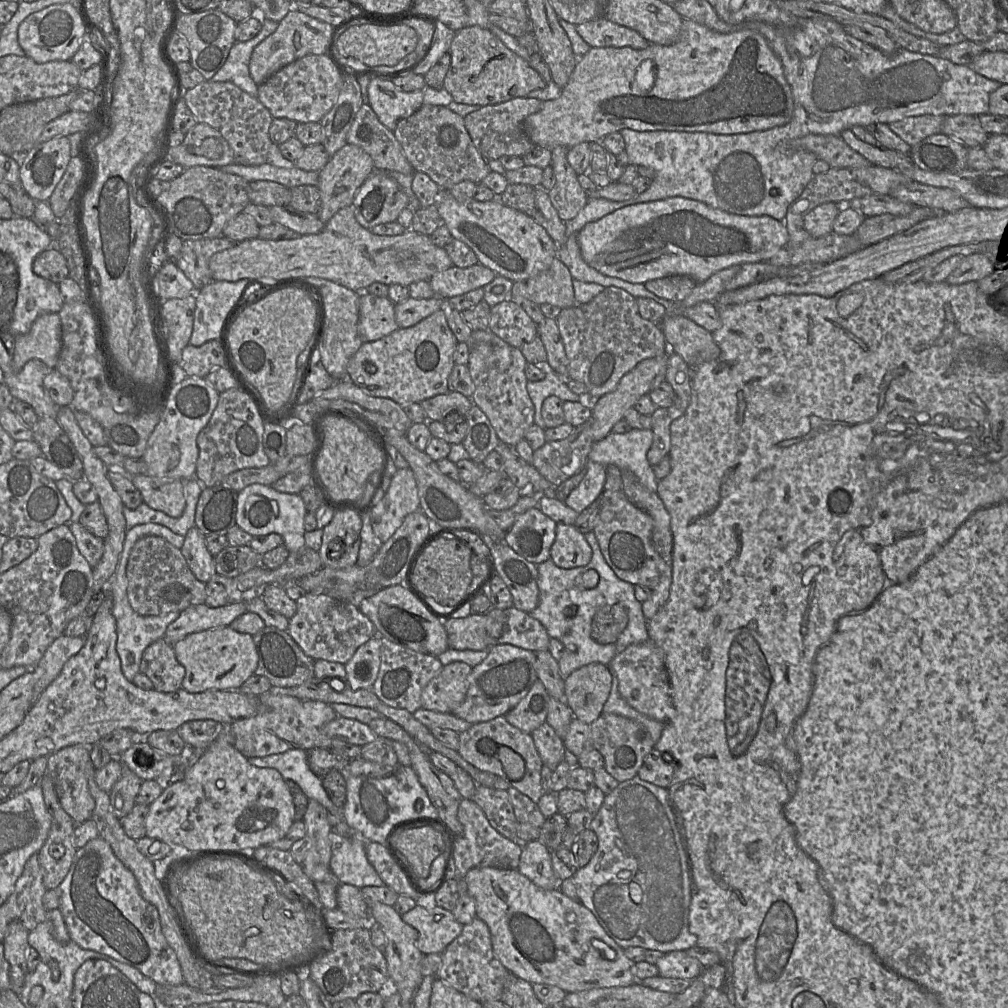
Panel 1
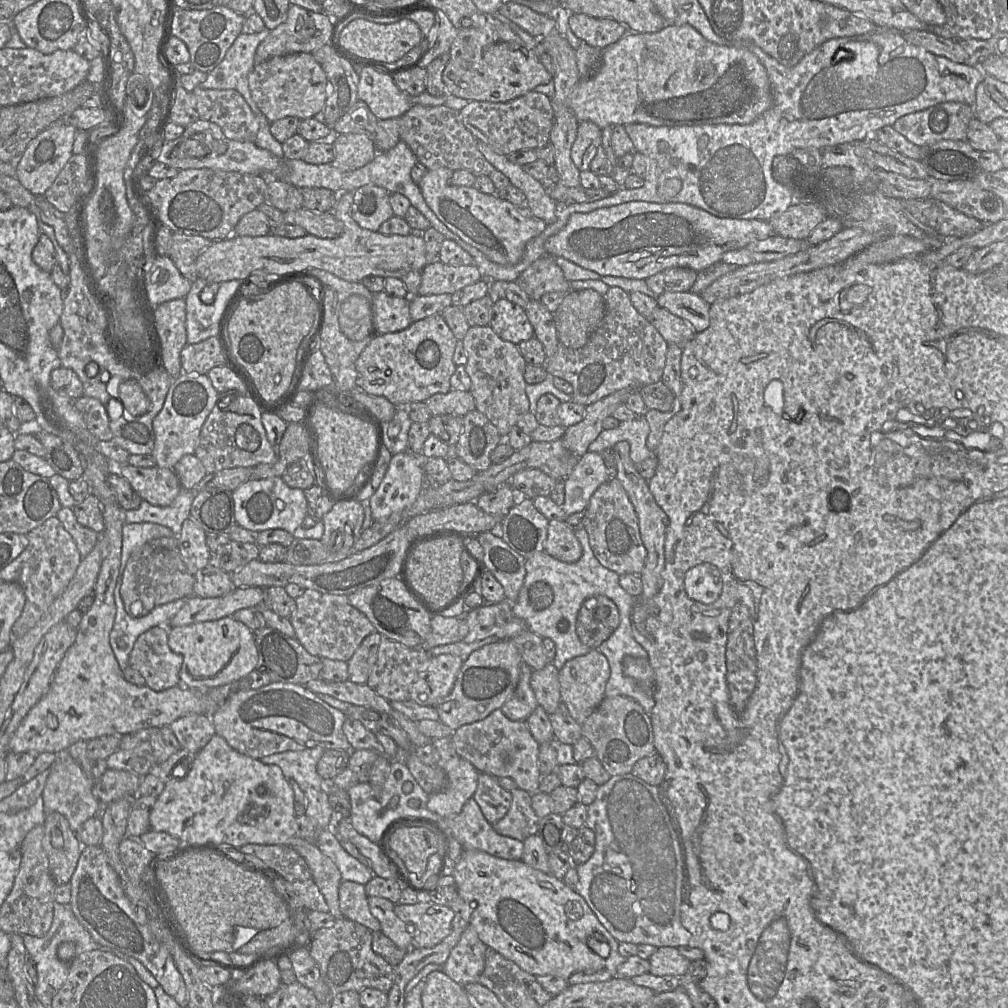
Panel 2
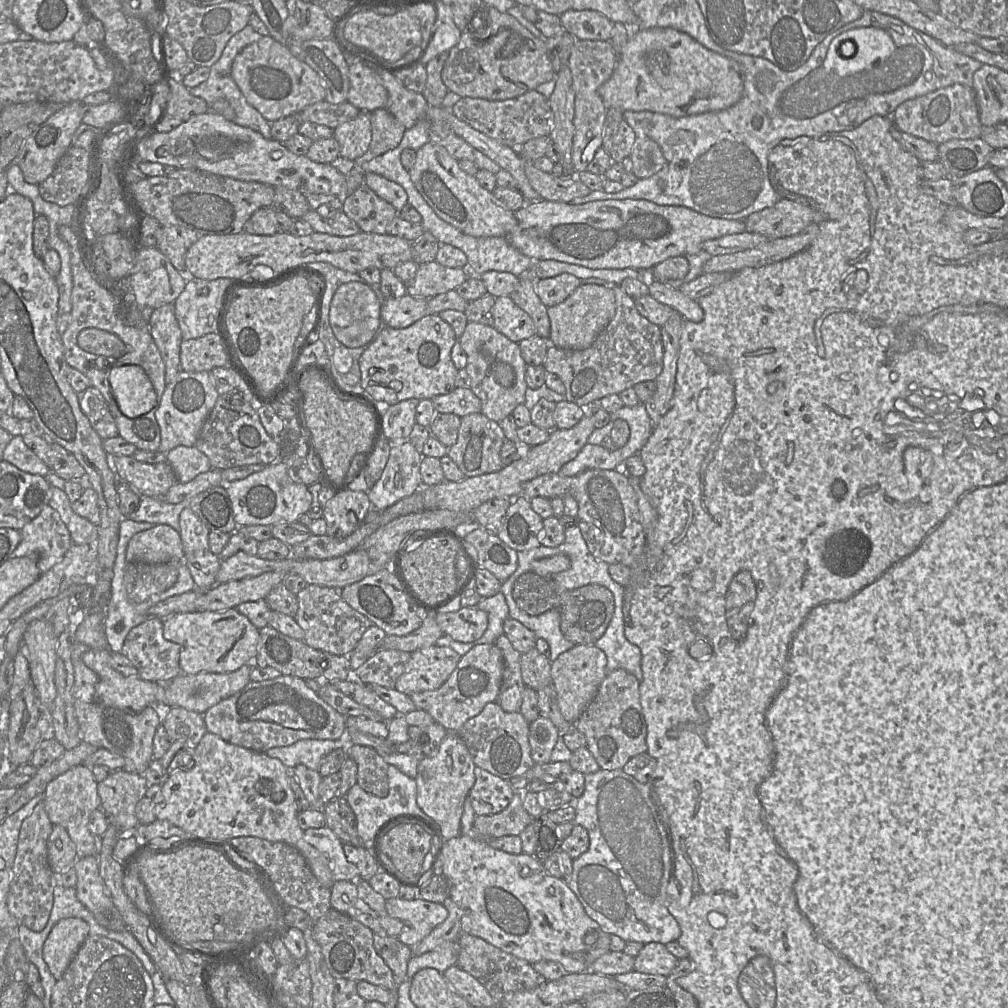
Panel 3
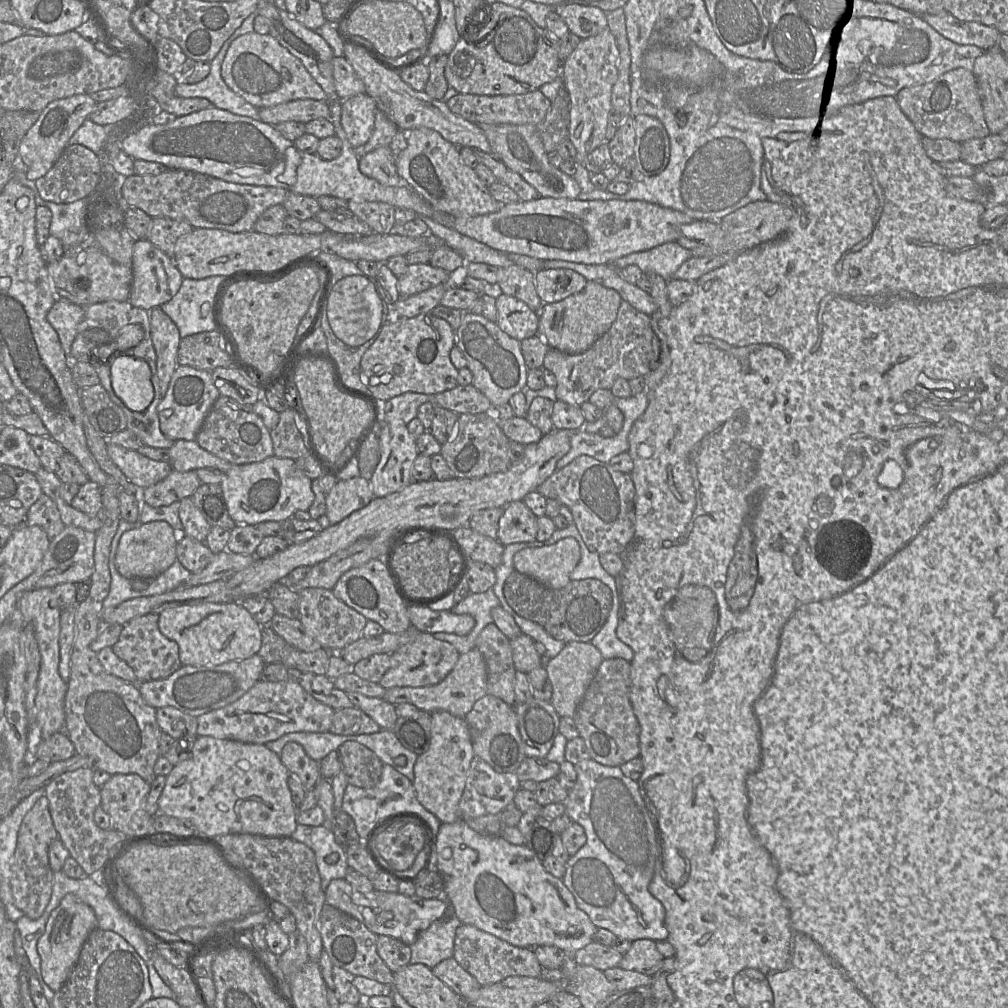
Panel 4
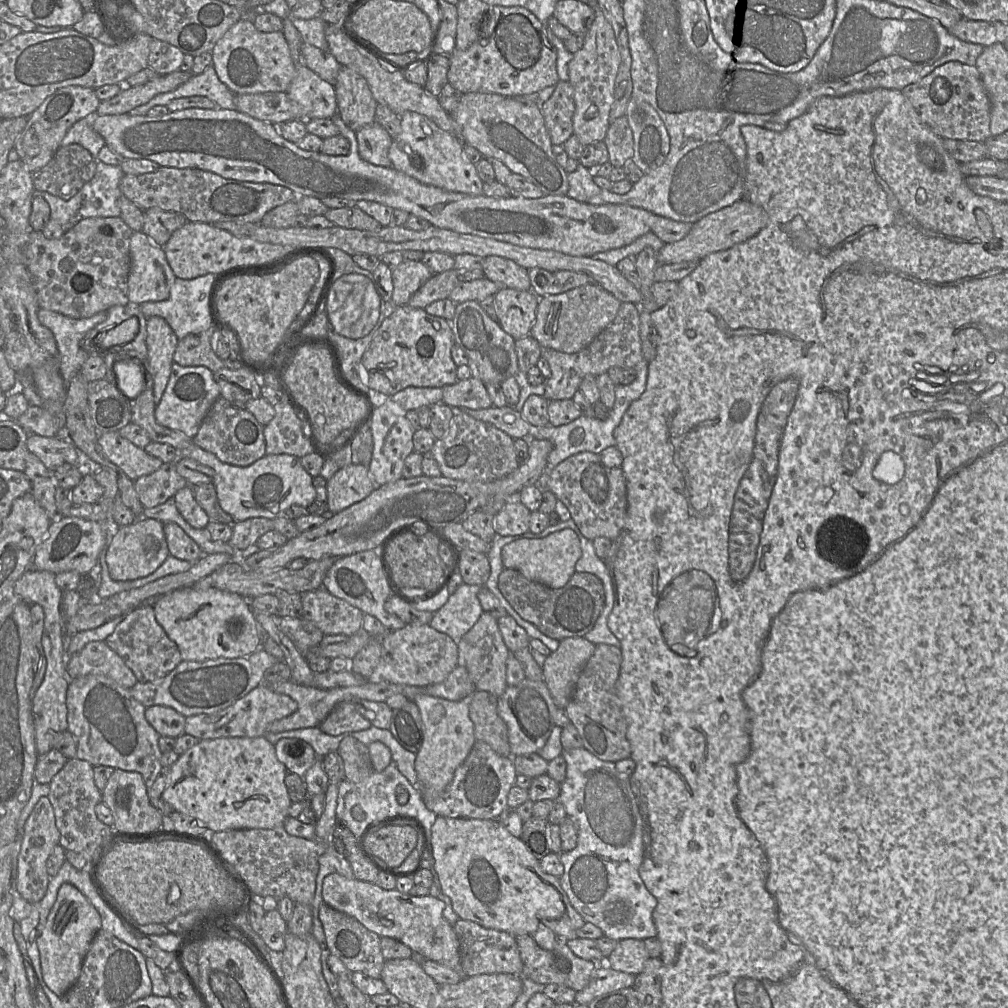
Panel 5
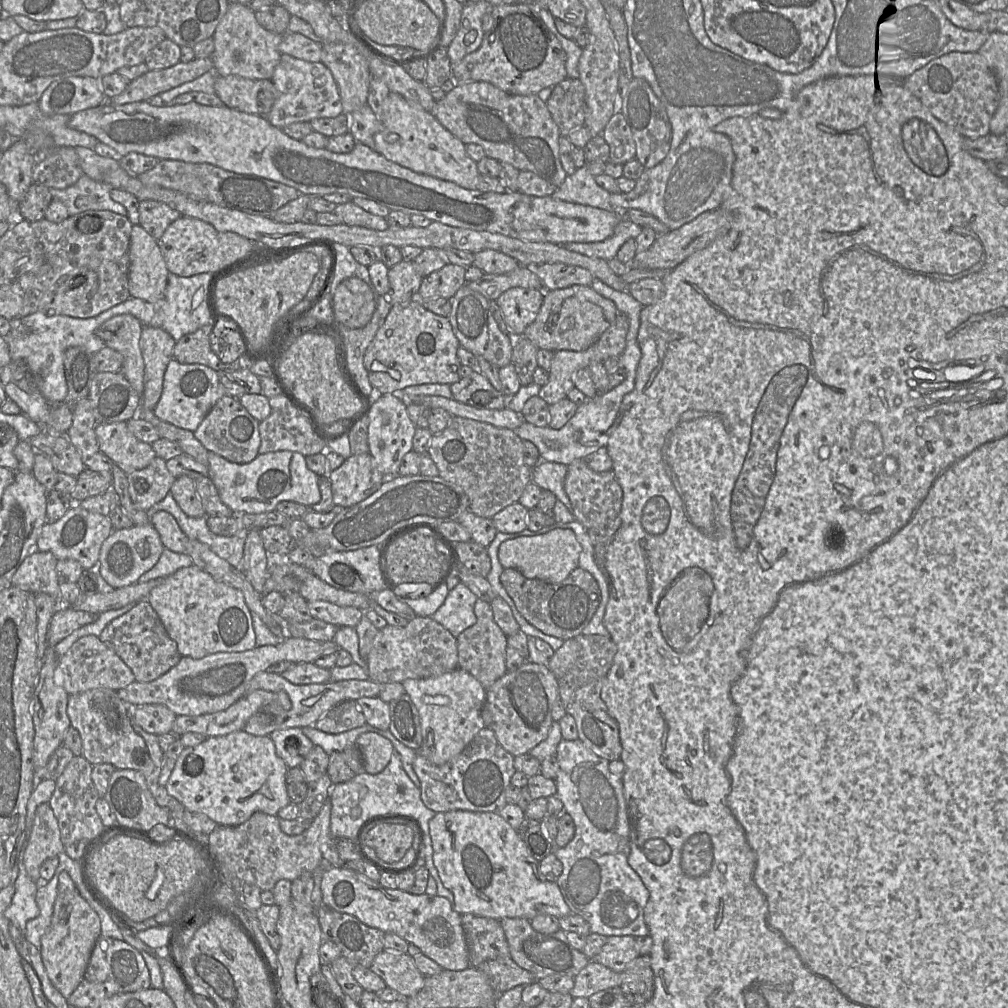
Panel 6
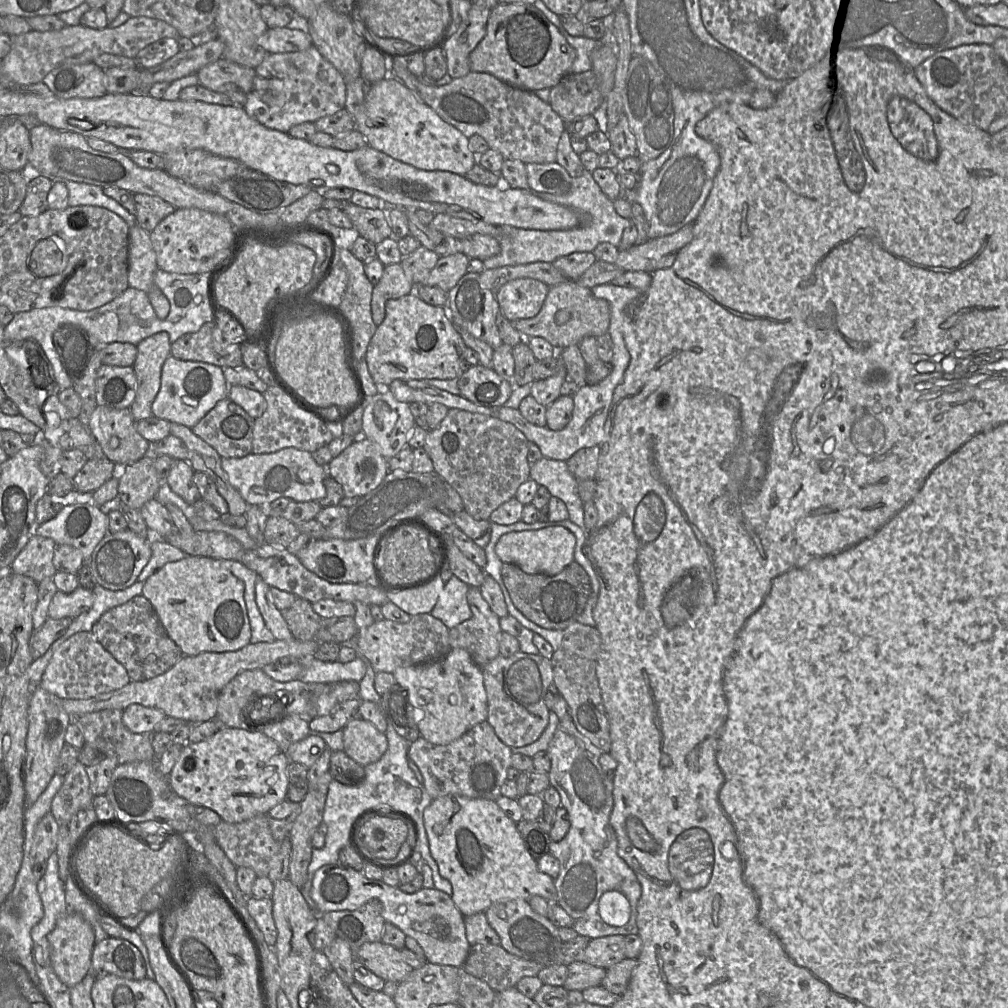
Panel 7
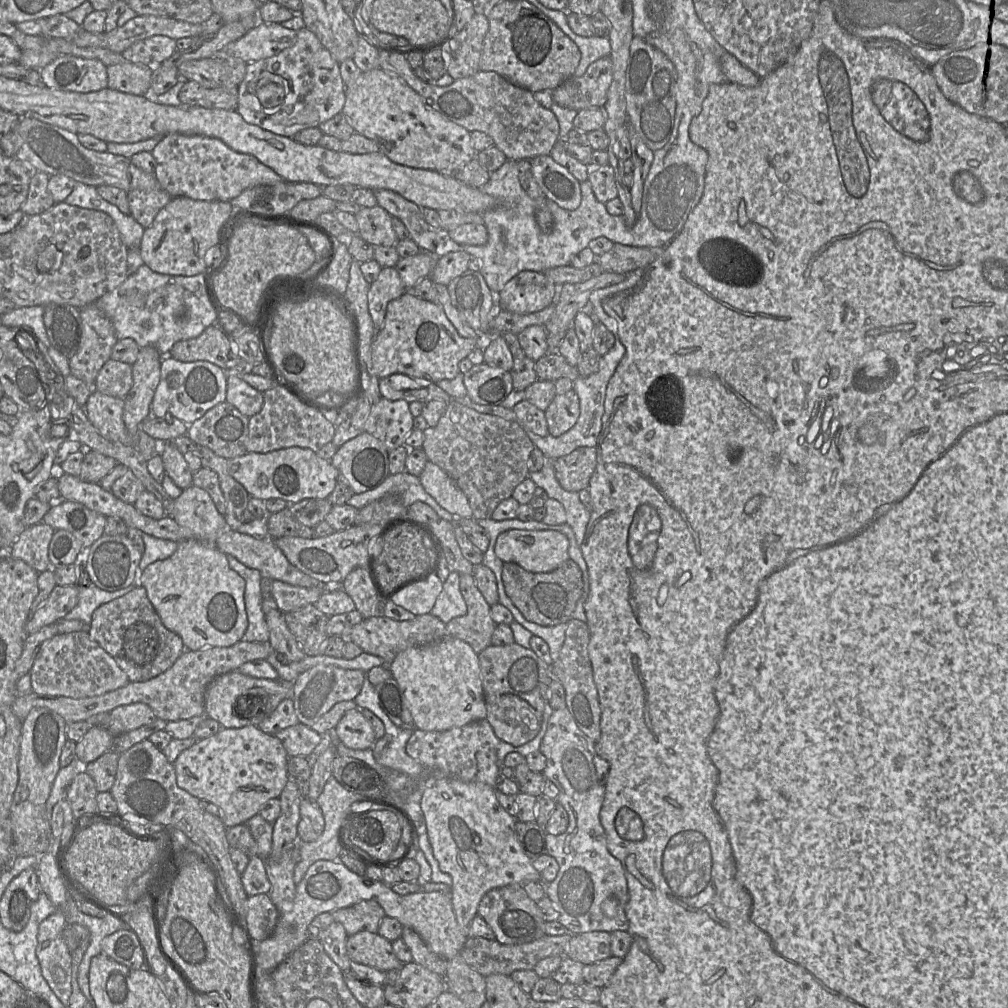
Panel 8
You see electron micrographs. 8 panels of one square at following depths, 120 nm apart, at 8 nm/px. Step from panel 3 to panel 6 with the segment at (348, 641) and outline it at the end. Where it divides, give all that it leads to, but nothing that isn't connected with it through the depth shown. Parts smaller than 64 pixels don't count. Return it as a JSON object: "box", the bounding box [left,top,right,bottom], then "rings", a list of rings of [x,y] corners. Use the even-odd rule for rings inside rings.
{"box":[308,600,364,628],"rings":[[[321,600],[308,602],[308,609],[312,618],[325,621],[337,627],[355,628],[364,613],[355,607],[339,606]]]}

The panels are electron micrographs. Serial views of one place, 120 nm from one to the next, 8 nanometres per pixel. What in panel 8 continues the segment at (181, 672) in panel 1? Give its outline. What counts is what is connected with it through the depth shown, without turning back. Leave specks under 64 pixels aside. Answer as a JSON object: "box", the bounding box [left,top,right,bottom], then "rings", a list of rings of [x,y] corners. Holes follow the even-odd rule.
{"box":[87,586,185,682],"rings":[[[143,586],[99,606],[87,631],[90,638],[110,654],[131,682],[143,682],[168,670],[185,650],[179,635],[167,629]]]}

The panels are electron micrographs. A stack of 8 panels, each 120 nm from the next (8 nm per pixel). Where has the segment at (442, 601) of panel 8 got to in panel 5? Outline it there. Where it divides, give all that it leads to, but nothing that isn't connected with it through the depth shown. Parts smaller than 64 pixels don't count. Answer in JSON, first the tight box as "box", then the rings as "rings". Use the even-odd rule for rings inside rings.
{"box":[429,583,484,644],"rings":[[[463,583],[449,596],[444,606],[433,614],[429,625],[458,644],[484,612],[478,599],[482,587]]]}

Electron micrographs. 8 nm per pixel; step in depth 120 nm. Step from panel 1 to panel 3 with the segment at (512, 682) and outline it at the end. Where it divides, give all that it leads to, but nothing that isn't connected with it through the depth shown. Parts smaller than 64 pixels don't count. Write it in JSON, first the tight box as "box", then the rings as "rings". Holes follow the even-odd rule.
{"box":[409,644,504,732],"rings":[[[495,644],[476,645],[463,655],[449,678],[435,690],[409,695],[418,709],[429,713],[448,732],[457,732],[466,721],[478,715],[485,705],[497,700],[502,682],[504,660]]]}

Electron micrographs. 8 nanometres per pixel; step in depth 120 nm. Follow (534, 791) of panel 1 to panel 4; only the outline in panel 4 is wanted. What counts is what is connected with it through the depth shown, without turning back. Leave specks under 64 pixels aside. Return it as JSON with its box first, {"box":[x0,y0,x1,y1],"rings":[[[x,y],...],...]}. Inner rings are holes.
{"box":[464,694,526,773],"rings":[[[486,694],[475,702],[464,719],[470,732],[474,755],[484,760],[497,772],[516,773],[526,754],[514,706],[510,706],[494,695]]]}

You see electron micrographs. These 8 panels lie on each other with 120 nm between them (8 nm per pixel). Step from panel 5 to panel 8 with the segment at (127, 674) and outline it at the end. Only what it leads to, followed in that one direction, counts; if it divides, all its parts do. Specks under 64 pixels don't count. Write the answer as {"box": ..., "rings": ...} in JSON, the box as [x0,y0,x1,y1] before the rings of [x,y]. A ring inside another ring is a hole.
{"box":[29,631,129,698],"rings":[[[87,631],[57,634],[45,641],[34,660],[29,674],[31,676],[33,692],[49,696],[71,698],[99,696],[123,687],[129,682],[127,674],[117,665],[114,658],[99,643],[93,641]]]}

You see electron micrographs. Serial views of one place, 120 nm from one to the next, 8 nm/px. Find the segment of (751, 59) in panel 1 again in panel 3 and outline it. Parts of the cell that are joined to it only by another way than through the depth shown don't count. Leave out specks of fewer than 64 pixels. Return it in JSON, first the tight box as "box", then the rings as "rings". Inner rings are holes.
{"box":[598,27,743,118],"rings":[[[654,27],[634,28],[618,55],[612,75],[598,92],[607,110],[651,111],[680,118],[730,108],[741,99],[743,89],[743,73],[734,60],[709,50],[685,32],[670,27]]]}

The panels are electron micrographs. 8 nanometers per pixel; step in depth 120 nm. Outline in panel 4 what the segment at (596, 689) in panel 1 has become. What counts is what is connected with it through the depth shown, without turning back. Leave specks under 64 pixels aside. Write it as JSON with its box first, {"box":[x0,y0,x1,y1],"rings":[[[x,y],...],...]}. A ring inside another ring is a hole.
{"box":[546,641,603,717],"rings":[[[572,641],[566,643],[556,657],[548,660],[546,670],[553,688],[551,703],[560,717],[574,716],[603,659],[592,643]]]}

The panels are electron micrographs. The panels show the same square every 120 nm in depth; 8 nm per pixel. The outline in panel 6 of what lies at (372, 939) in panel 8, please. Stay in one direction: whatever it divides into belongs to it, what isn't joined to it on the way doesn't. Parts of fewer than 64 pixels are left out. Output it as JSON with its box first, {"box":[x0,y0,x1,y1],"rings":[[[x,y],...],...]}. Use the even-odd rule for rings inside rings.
{"box":[371,949,425,999],"rings":[[[384,949],[374,958],[371,971],[380,976],[386,986],[396,990],[403,999],[416,995],[424,986],[425,976],[416,967],[413,956]]]}

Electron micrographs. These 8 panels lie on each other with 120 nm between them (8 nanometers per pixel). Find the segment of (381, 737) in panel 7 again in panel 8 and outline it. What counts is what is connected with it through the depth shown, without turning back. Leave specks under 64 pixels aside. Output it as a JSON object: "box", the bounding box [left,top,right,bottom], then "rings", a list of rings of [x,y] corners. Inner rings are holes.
{"box":[335,708,377,749],"rings":[[[359,708],[347,711],[336,725],[335,732],[340,741],[351,749],[372,748],[377,740],[371,724]]]}

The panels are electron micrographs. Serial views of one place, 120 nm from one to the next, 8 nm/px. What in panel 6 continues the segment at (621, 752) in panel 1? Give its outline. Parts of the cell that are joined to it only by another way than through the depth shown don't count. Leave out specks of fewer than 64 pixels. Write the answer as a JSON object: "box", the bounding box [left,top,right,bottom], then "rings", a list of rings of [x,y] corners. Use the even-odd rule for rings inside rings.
{"box":[558,634,622,761],"rings":[[[580,634],[575,638],[580,644],[580,653],[567,673],[558,679],[559,697],[567,713],[574,717],[584,745],[608,761],[618,760],[622,752],[619,725],[601,698],[604,679],[613,665],[617,646],[610,637],[598,634]]]}

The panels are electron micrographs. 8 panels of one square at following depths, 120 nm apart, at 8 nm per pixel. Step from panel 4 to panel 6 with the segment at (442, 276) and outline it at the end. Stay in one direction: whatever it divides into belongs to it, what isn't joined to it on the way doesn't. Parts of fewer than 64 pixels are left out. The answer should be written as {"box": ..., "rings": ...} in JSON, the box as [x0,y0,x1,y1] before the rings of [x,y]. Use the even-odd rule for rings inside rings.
{"box":[378,260,423,324],"rings":[[[402,260],[388,270],[388,280],[390,284],[390,289],[384,295],[378,296],[378,312],[381,319],[381,324],[383,320],[388,315],[390,309],[394,305],[400,303],[409,303],[412,300],[418,299],[418,291],[421,285],[423,277],[417,271],[413,261]]]}

